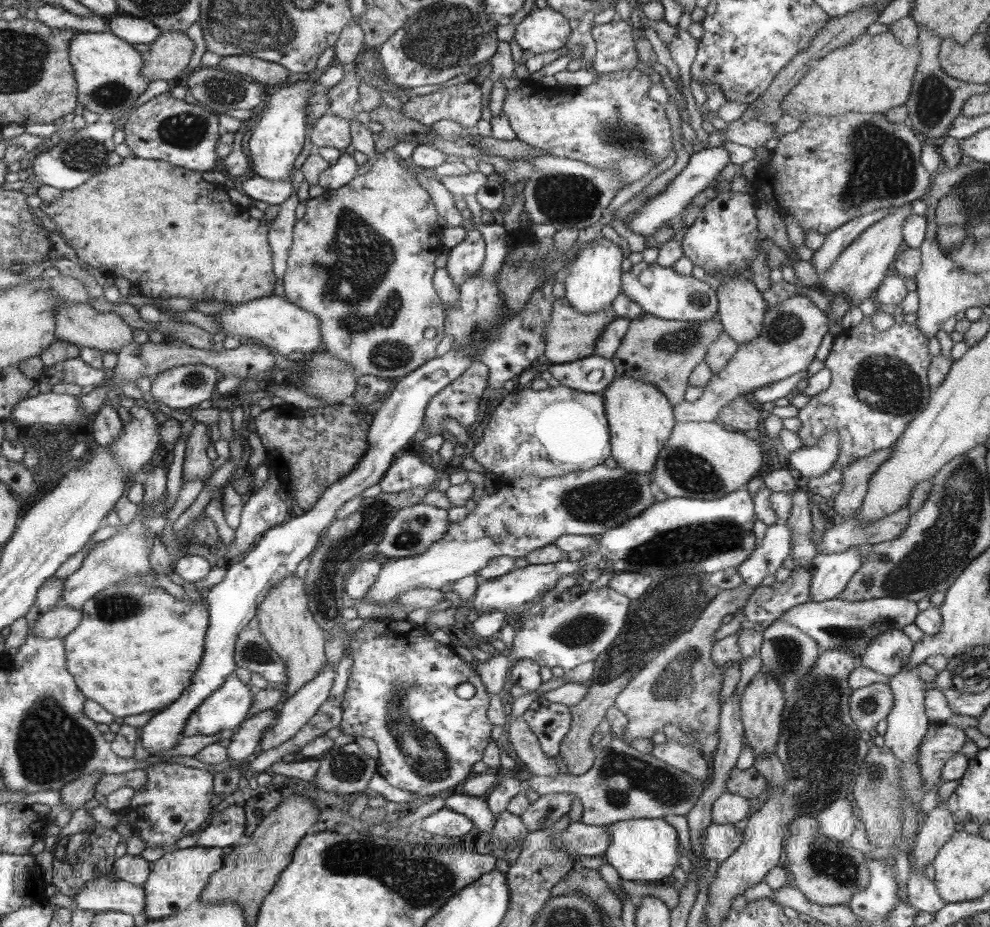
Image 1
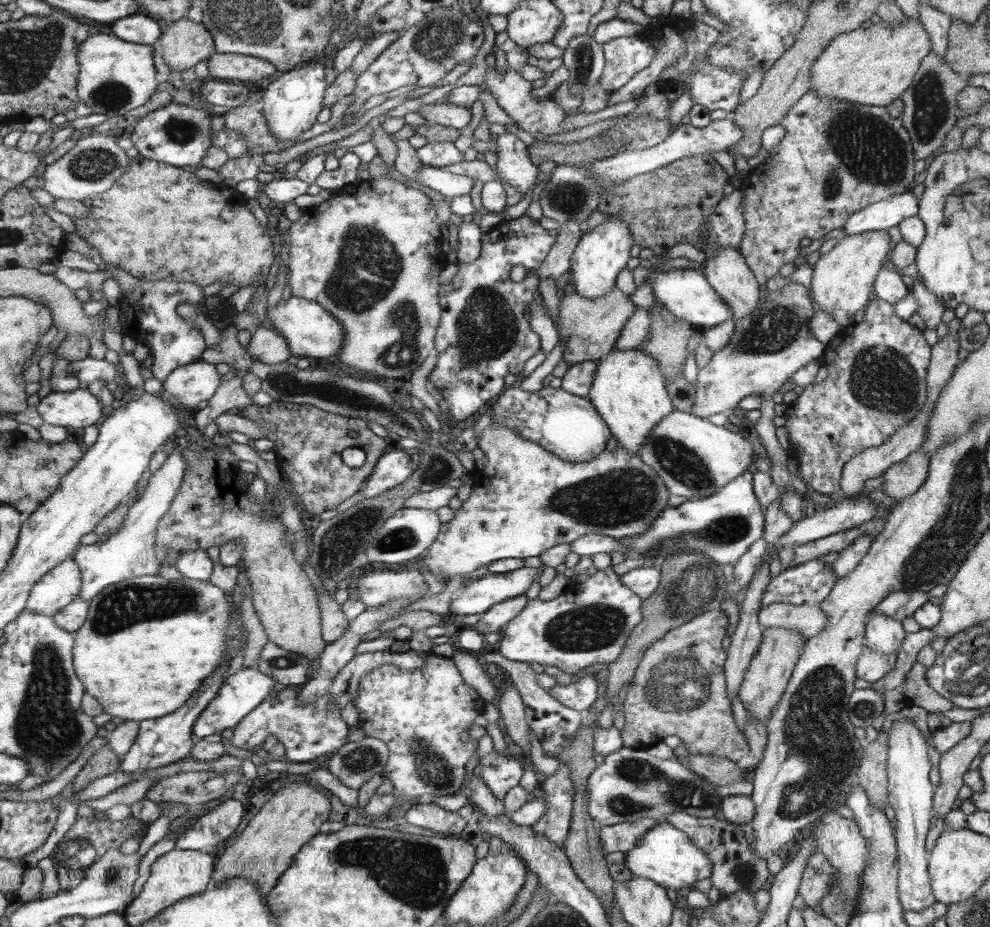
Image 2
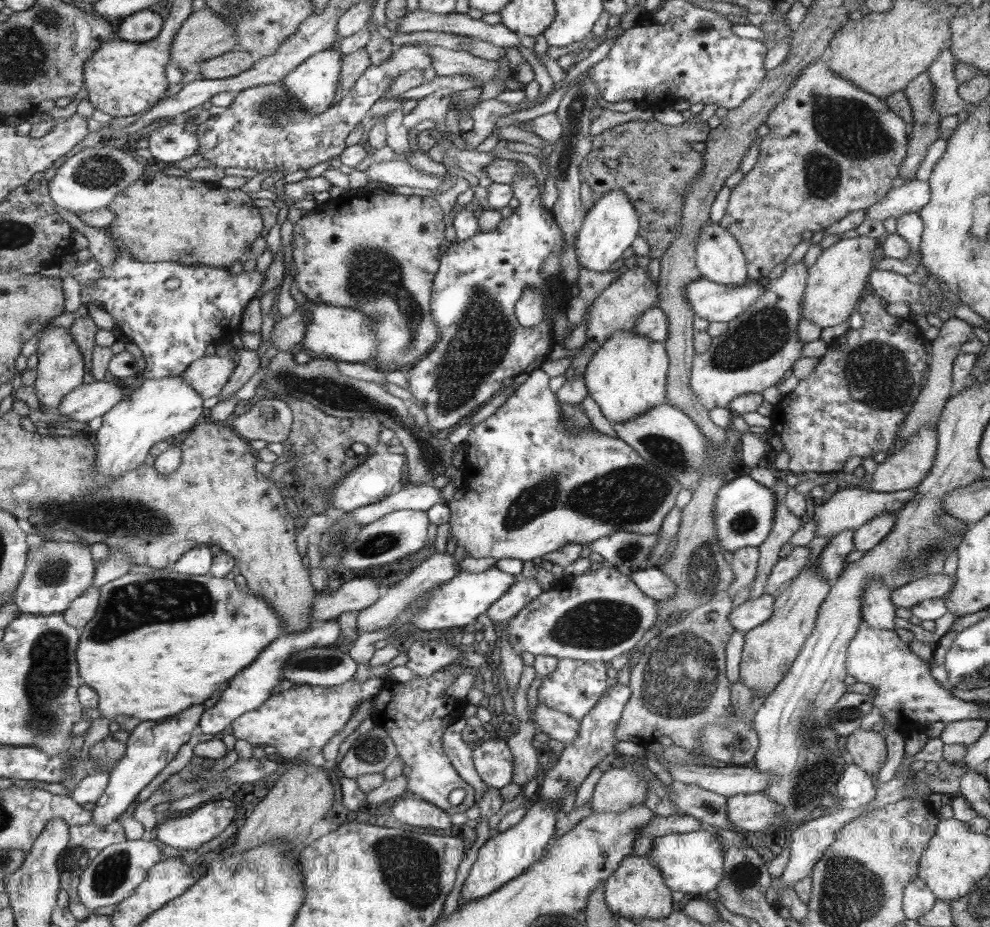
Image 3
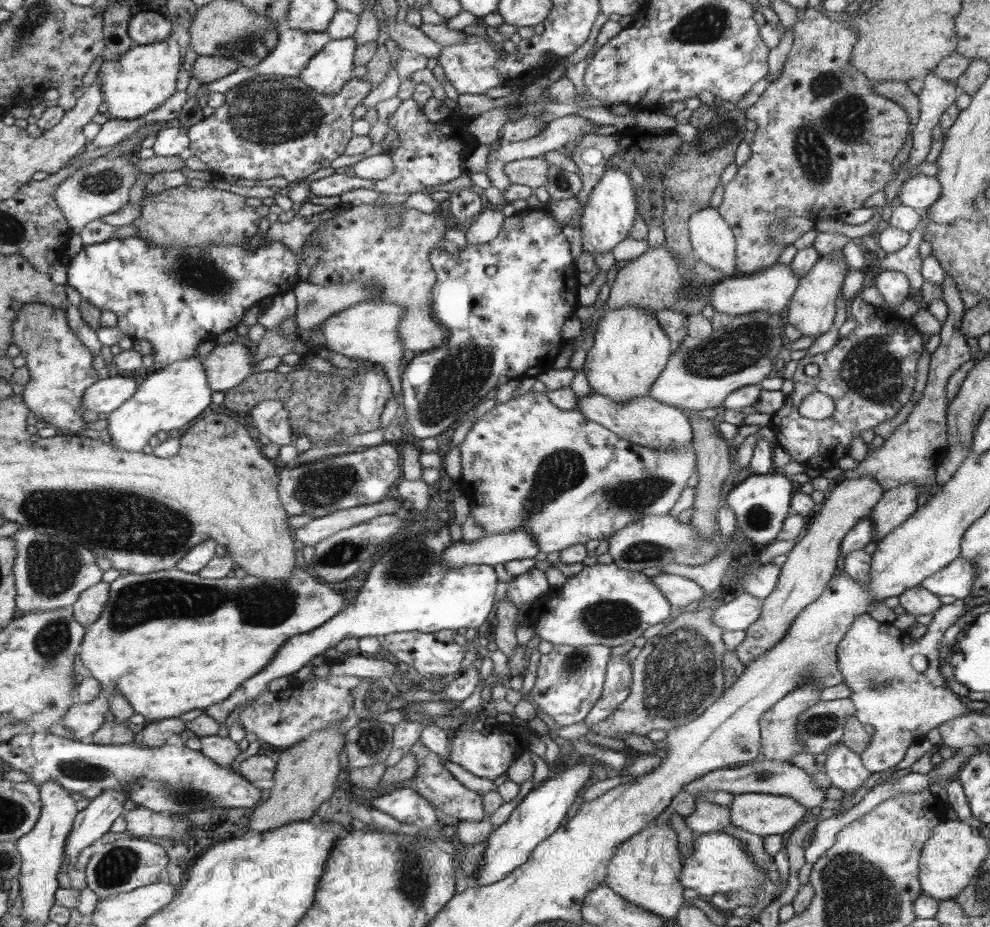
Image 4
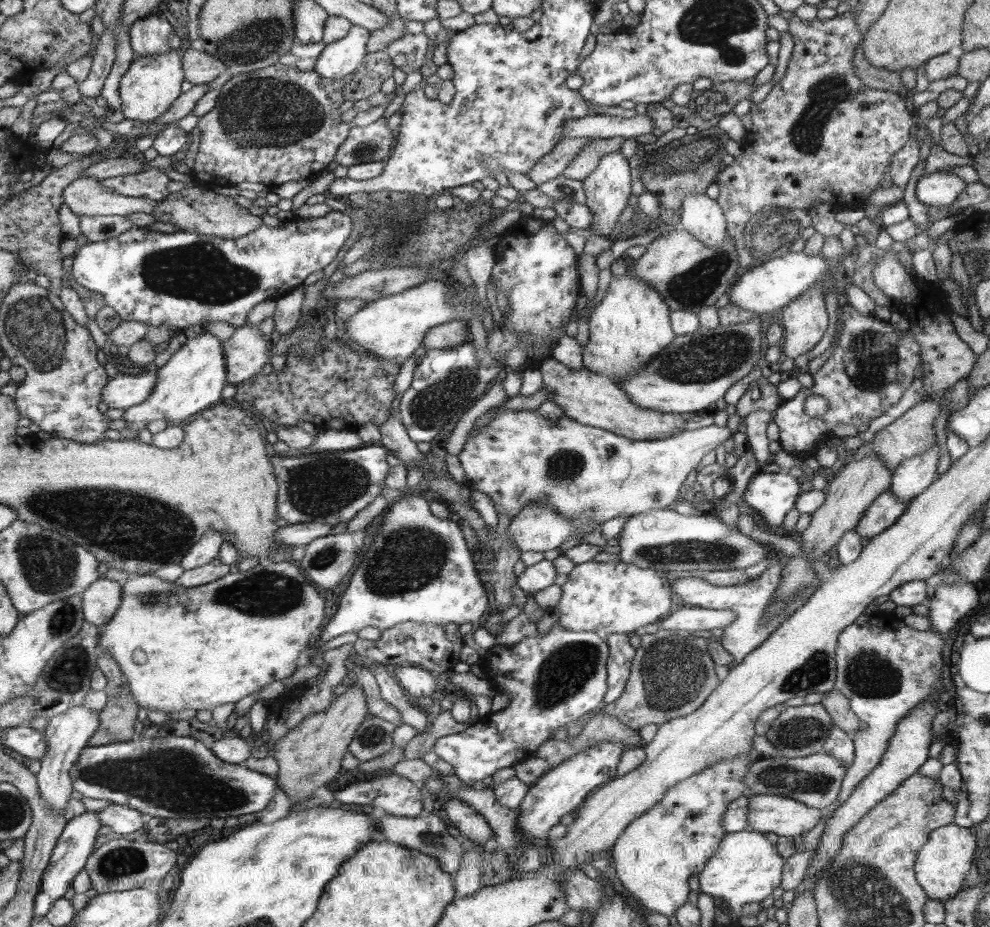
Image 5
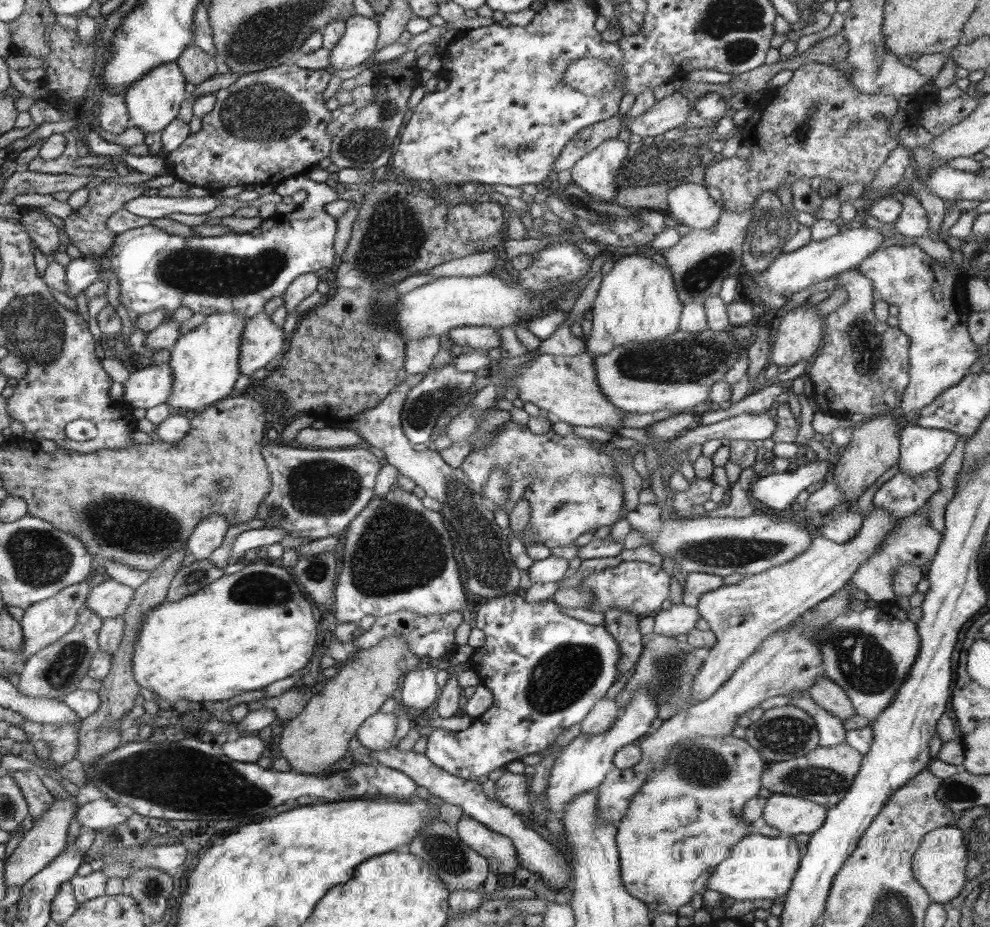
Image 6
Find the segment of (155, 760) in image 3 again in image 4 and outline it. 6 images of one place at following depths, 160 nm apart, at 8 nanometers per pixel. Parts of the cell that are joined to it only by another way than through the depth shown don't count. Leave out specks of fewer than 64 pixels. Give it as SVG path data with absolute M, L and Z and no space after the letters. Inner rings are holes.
M180 717L147 721L145 727L135 735L132 743L138 746L162 746L168 742L170 736L181 734L188 726L189 724ZM110 789L91 799L86 808L77 812L65 846L63 863L73 865L82 850L96 844L112 828L116 818L125 812L123 804L129 796L120 789Z

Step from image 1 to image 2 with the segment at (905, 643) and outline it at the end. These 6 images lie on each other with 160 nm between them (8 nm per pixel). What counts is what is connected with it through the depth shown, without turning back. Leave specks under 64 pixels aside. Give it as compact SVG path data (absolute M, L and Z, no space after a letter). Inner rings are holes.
M872 610L865 623L865 641L870 651L878 655L888 655L897 653L902 647L907 633L900 620L894 620L877 610Z

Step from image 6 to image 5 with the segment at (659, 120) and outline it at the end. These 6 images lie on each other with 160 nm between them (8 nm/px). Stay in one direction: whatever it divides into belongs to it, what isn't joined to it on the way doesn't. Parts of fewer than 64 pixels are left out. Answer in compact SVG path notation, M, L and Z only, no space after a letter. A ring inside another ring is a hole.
M640 109L634 117L623 118L610 115L592 115L566 122L561 132L567 138L635 138L641 134L658 133L648 114Z

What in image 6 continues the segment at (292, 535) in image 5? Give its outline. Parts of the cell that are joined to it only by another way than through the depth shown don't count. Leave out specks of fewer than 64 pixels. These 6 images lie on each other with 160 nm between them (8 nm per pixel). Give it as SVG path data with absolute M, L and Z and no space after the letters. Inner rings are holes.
M274 525L272 528L263 527L258 530L246 530L246 532L242 532L242 534L232 542L230 558L234 556L234 558L240 559L244 556L244 552L252 549L258 550L258 547L260 547L261 550L268 545L280 543L286 536L290 536L290 534L277 525Z

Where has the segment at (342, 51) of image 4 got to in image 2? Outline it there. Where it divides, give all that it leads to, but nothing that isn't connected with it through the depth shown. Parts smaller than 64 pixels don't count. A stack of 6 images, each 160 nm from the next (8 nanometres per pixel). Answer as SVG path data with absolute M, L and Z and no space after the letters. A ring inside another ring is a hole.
M314 60L288 73L279 73L264 83L262 114L278 142L298 138L316 122L318 114L325 107L325 94L328 90L324 70L323 60Z

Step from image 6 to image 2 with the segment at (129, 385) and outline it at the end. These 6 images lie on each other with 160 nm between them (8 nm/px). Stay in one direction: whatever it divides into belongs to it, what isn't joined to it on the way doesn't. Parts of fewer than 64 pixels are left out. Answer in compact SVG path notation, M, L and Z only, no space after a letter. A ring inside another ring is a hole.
M77 388L72 392L52 391L33 409L48 424L65 426L74 434L86 426L98 424L104 412L99 398L88 389Z

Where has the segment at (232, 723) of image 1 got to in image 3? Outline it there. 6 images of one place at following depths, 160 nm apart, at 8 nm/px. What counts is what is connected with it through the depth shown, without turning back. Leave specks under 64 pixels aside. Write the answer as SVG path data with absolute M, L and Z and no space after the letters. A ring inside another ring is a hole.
M337 619L322 622L320 625L312 626L304 633L294 635L282 635L273 641L265 651L248 668L241 670L228 682L228 688L220 693L220 699L214 706L202 713L200 726L204 734L218 734L231 725L239 716L245 712L252 712L260 708L270 696L272 688L280 685L284 679L284 668L290 657L298 652L304 652L308 648L330 647L336 645L341 636L341 628Z

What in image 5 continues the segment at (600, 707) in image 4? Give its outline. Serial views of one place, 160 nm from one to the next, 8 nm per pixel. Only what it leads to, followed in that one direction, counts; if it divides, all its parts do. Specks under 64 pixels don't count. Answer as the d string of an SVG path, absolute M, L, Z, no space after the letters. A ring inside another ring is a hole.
M614 634L605 640L610 646L609 692L605 696L606 704L618 700L623 695L626 683L632 676L633 658L637 654L637 649L630 645L629 637Z

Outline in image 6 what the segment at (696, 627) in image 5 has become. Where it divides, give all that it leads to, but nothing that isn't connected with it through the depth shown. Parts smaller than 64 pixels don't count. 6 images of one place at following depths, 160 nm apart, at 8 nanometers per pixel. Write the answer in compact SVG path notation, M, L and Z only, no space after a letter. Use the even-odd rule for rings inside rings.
M680 603L667 604L654 617L654 634L672 638L694 629L701 616L696 607Z

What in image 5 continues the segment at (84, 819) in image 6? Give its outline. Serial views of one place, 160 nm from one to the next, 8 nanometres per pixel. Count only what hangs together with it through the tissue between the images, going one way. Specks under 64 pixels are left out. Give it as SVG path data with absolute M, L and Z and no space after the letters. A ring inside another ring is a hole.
M112 803L112 805L109 805L98 812L102 824L104 826L110 826L112 834L132 834L132 832L147 828L146 815L129 806Z

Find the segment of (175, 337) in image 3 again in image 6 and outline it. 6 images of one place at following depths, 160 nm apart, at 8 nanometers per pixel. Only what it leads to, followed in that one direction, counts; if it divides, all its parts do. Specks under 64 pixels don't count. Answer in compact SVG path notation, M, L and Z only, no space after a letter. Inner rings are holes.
M304 175L284 180L274 189L284 195L306 190L308 197L292 212L275 212L257 229L244 234L184 238L150 223L127 230L116 236L108 253L82 255L70 261L65 272L68 297L75 297L102 274L109 273L118 276L120 304L139 315L154 311L171 314L185 306L205 315L235 312L248 320L256 317L266 302L282 297L301 274L332 268L337 256L333 245L336 219L324 210L324 205L338 200L343 193L336 193L328 182L316 182ZM104 260L109 262L108 272L103 270L107 265L102 263Z

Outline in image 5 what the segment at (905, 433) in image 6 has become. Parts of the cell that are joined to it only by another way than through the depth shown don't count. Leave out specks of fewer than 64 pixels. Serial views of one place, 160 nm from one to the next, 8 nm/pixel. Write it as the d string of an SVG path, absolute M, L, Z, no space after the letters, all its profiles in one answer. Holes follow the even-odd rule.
M933 442L927 450L901 462L892 469L891 490L898 501L912 501L933 484L938 477L939 447Z

